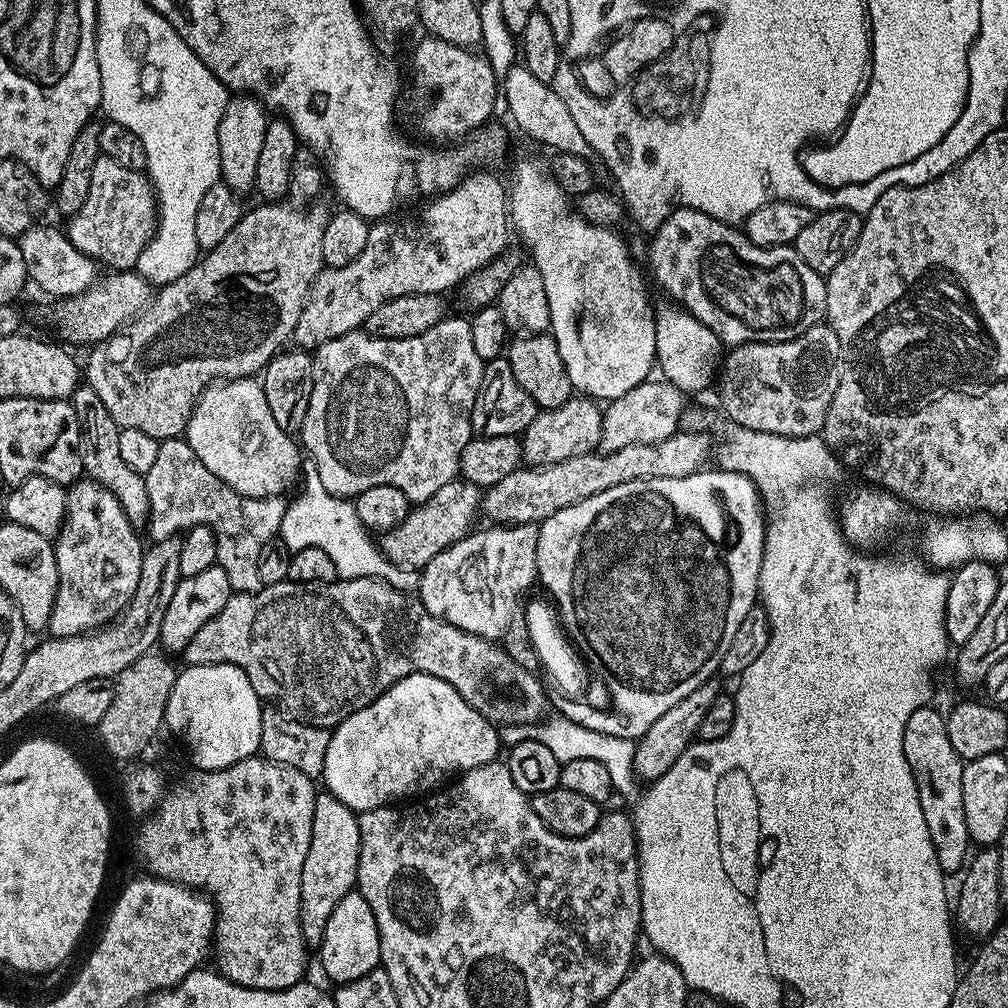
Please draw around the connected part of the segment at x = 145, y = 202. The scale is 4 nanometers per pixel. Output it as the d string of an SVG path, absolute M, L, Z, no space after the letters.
M102 154L94 162L94 174L90 174L90 194L86 194L82 210L67 221L66 235L83 256L89 256L103 267L105 264L108 270L132 270L138 254L142 254L156 232L157 219L156 194L147 175Z

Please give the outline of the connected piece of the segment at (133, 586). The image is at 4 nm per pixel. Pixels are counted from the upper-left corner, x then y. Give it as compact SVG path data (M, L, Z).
M81 478L67 489L64 520L54 537L56 565L58 566L58 590L52 603L47 631L53 637L83 636L95 629L112 623L123 613L134 590L138 590L138 574L142 570L145 545L140 545L137 529L126 518L118 498L110 494L101 484Z

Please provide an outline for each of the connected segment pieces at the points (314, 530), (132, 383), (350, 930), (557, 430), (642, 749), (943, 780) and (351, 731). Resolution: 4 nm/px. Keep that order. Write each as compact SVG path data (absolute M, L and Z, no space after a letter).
M308 462L303 465L299 488L300 493L293 498L292 504L290 500L285 507L278 533L279 540L286 542L288 549L293 553L307 548L326 550L326 554L330 554L330 559L334 562L337 577L342 580L374 578L385 580L387 584L403 592L415 593L419 589L420 572L398 566L384 556L379 543L358 518L355 503L351 499L330 494L330 490L322 486L322 478L318 478L315 464Z
M260 202L257 205L257 208L252 208L249 212L247 209L234 226L234 230L230 230L230 234L226 234L226 238L222 238L218 246L207 249L197 259L196 265L186 270L186 274L182 274L182 278L174 278L174 282L163 285L153 295L151 304L139 316L135 316L129 324L119 328L113 336L106 337L100 344L91 345L89 352L92 353L88 356L86 383L94 390L94 394L98 394L98 398L102 398L106 410L110 410L110 418L114 418L114 422L120 429L142 430L142 434L150 434L159 441L179 437L187 429L192 408L208 385L217 381L255 377L266 364L271 362L272 357L288 344L287 340L290 340L295 333L298 318L302 314L305 302L308 301L308 292L312 288L312 283L315 282L316 275L323 272L326 267L322 258L322 234L328 225L330 212L329 209L324 209L320 202L313 202L307 207L297 206L291 202Z
M358 890L348 892L346 898L334 906L334 914L330 914L330 922L326 922L326 934L318 945L318 952L325 974L336 986L362 978L362 974L370 974L370 970L381 967L378 926L374 922L370 902L366 902Z
M580 394L573 395L557 408L537 411L534 422L530 422L523 436L519 437L523 463L529 468L545 468L554 462L566 462L566 458L578 458L587 452L597 451L602 438L603 418L601 405Z
M716 678L707 680L701 688L686 694L682 702L670 706L670 710L666 710L666 714L662 714L662 718L658 718L658 722L654 722L654 726L650 726L650 730L646 730L646 734L635 741L633 773L637 777L640 775L644 782L662 778L662 774L666 774L666 770L670 770L670 766L674 766L674 762L682 758L684 751L697 739L702 718L706 718L716 699L722 695L718 681Z
M925 706L910 714L902 746L918 786L918 802L922 802L922 815L926 818L926 827L930 829L934 854L938 854L938 866L942 866L944 873L952 874L959 873L970 856L966 810L962 810L962 770L965 761L960 759L950 742L945 713L932 707Z
M421 672L391 684L374 702L337 724L331 734L323 787L357 814L423 797L457 774L493 763L500 748L502 752L497 725L478 714L450 682Z

